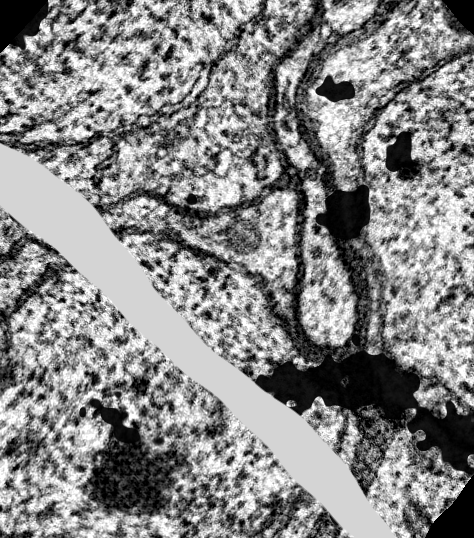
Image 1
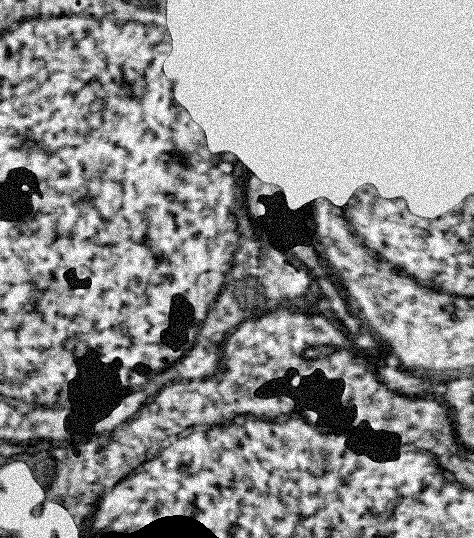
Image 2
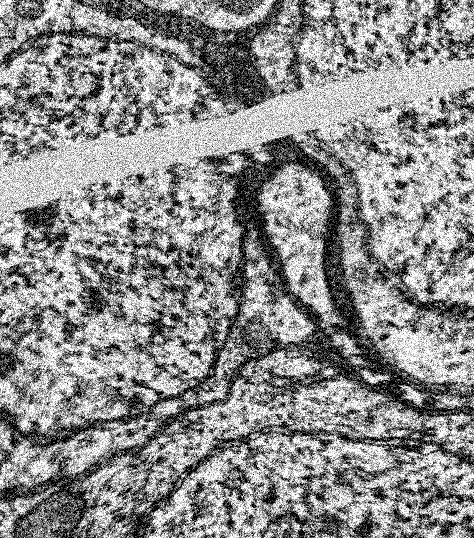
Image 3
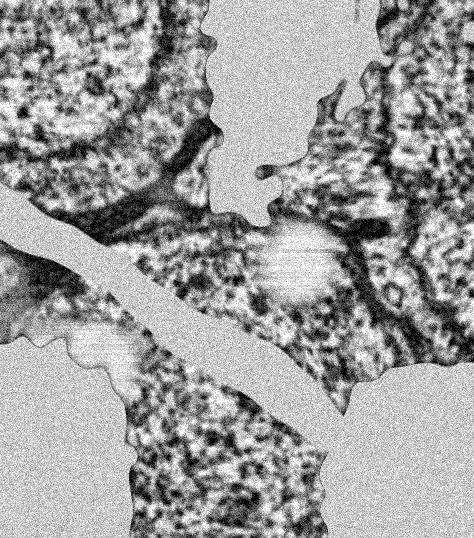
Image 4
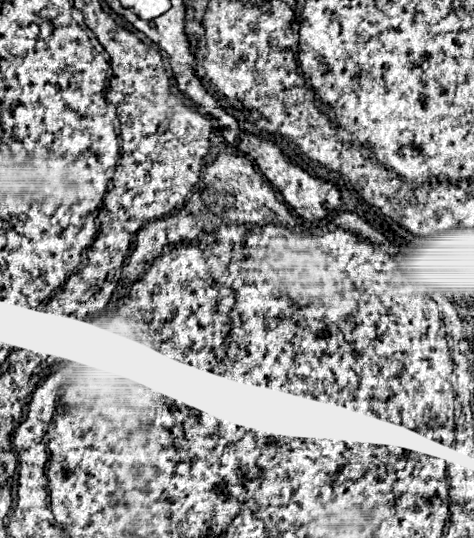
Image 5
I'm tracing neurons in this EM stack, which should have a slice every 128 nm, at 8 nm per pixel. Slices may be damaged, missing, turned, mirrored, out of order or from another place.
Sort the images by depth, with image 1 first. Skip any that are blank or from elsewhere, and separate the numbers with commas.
1, 3, 2, 5, 4

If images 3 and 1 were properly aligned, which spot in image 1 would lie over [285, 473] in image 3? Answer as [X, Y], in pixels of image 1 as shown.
[140, 70]

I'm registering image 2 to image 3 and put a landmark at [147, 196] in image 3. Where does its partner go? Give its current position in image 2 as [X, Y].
[147, 158]

